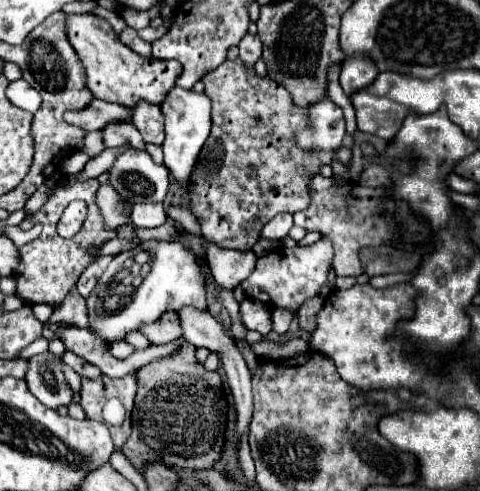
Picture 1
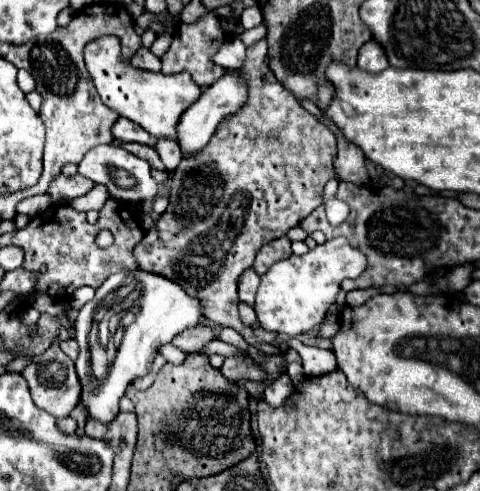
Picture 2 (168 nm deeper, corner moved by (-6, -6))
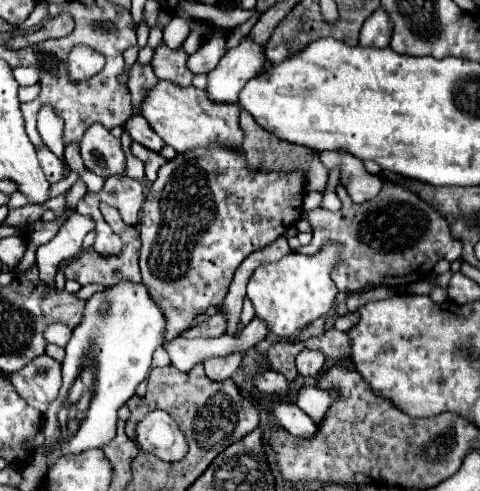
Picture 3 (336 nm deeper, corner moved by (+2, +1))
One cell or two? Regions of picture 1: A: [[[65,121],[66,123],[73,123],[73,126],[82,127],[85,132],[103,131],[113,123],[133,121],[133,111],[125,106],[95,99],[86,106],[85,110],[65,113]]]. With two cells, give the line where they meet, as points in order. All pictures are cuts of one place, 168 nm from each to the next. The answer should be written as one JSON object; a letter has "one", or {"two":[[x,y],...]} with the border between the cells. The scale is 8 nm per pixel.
{"A":"one"}

